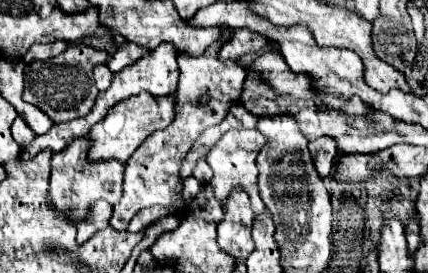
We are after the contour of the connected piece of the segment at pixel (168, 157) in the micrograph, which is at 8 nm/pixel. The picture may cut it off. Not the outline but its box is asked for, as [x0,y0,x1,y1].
[109,43,247,231]

